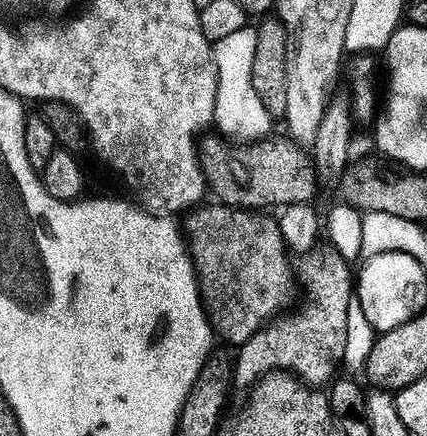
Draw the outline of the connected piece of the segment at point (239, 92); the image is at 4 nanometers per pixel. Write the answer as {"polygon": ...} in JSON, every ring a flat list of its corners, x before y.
{"polygon":[[251,26,236,30,234,34,216,40,213,44,217,70,217,98,213,124,220,133,231,132,230,139,235,142,254,142,272,131,270,128,273,117,267,113,265,106,261,106,261,98,257,98,251,81,254,45,255,28]]}

